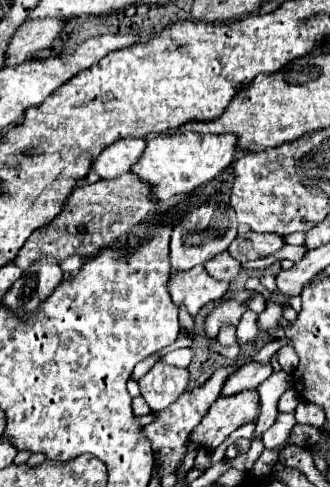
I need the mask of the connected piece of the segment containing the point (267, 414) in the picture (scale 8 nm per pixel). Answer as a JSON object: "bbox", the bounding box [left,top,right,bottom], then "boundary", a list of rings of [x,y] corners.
{"bbox":[254,371,292,437],"boundary":[[[276,371],[258,387],[262,407],[260,407],[260,417],[256,421],[254,437],[262,437],[262,433],[268,427],[272,427],[278,415],[278,399],[282,397],[284,391],[288,391],[290,385],[292,385],[292,375],[286,371]]]}

